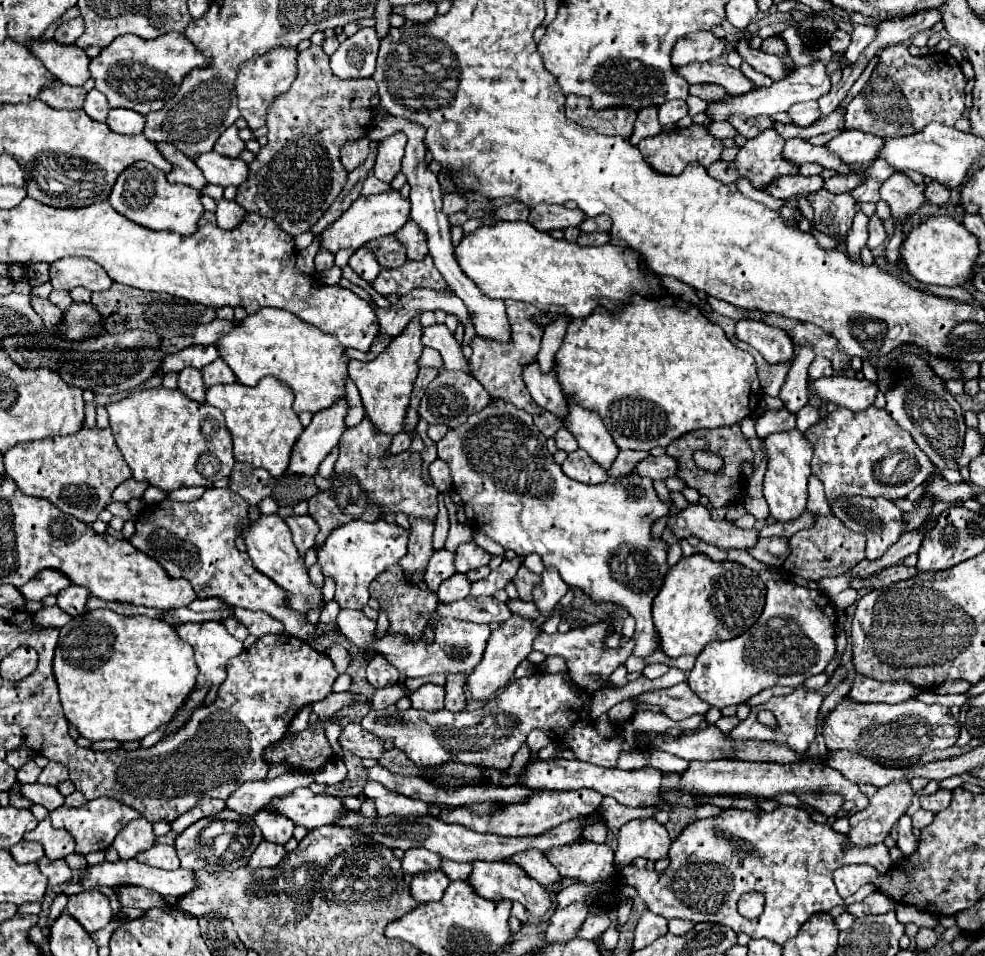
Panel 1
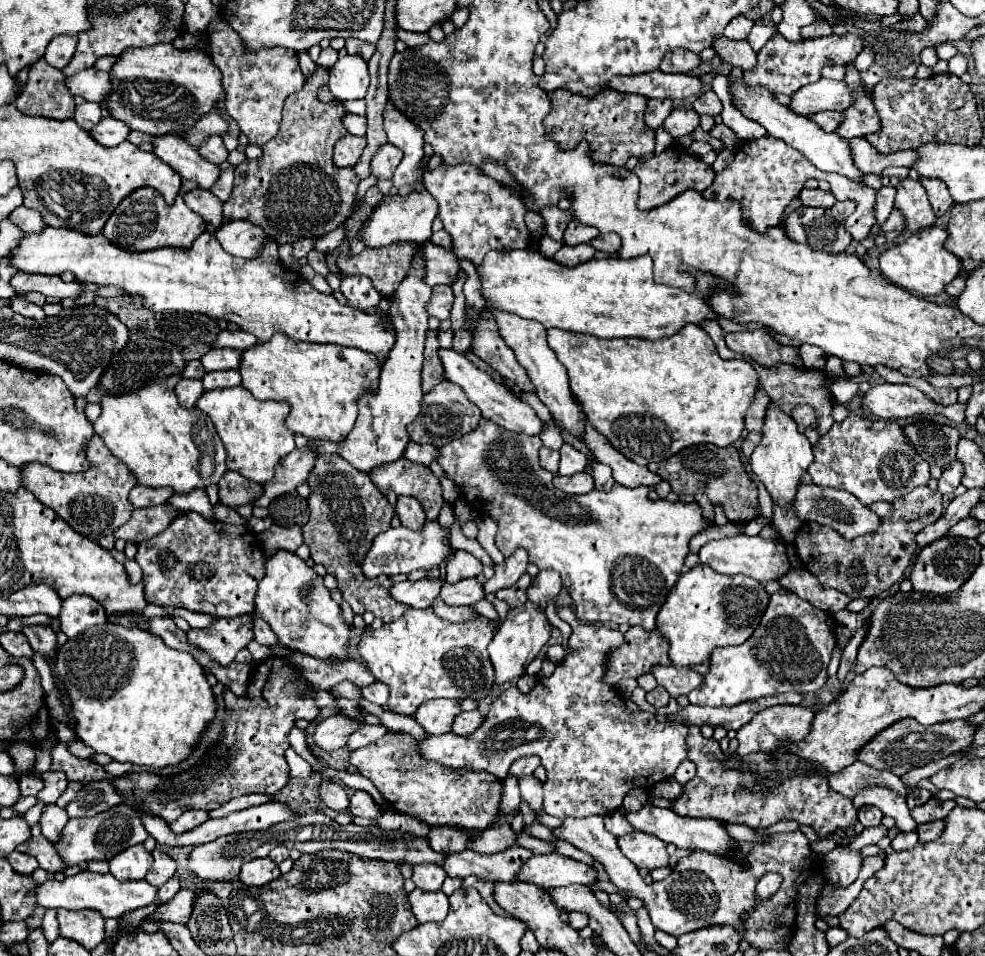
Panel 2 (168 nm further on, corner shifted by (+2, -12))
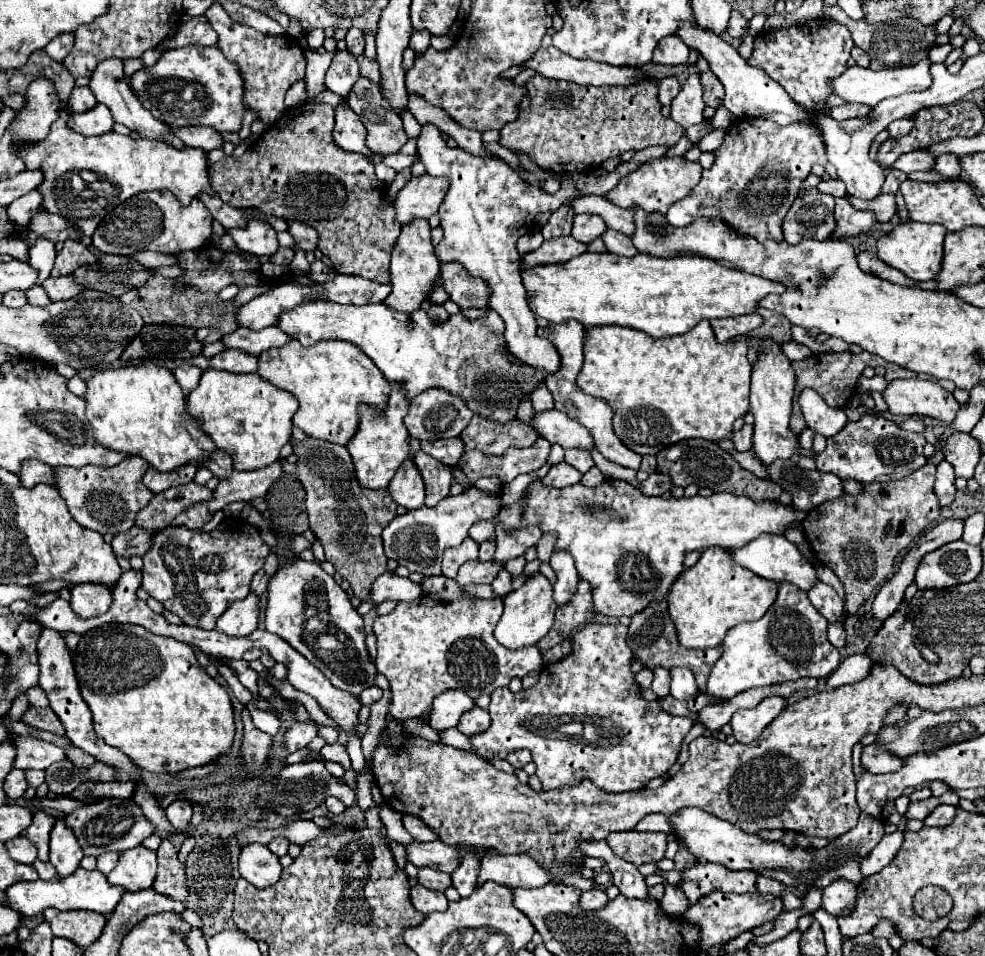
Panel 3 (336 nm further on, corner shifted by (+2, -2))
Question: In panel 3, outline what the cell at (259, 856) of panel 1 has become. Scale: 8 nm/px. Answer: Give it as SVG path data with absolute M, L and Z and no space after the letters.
M263 844L245 846L239 854L239 874L257 888L275 884L281 876L281 864L275 854Z

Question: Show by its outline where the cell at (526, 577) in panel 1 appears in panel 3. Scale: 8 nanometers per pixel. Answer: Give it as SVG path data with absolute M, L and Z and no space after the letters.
M519 556L519 558L513 558L511 562L507 562L507 566L505 566L505 570L511 574L511 578L515 580L515 578L519 578L521 574L523 574L523 570L525 570L525 564L527 564L527 560L523 558L523 556Z

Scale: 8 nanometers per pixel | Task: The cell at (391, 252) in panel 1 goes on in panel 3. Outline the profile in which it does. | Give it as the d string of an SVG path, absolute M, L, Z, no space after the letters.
M313 100L303 102L271 124L257 148L249 148L239 160L225 156L223 160L209 166L209 180L221 200L233 208L257 208L265 216L277 216L285 222L299 220L313 226L319 232L319 250L333 262L335 272L355 274L369 278L379 284L389 284L389 258L393 246L401 234L399 222L395 222L395 210L389 206L377 212L385 184L377 180L373 164L363 154L351 154L335 146L331 132L335 124L335 108L329 104L317 104Z

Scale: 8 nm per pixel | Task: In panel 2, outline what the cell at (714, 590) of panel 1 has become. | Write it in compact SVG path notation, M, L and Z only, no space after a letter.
M705 564L681 574L657 616L657 628L671 644L669 658L673 666L705 664L713 648L743 644L759 626L767 604L765 588L747 576L723 576Z

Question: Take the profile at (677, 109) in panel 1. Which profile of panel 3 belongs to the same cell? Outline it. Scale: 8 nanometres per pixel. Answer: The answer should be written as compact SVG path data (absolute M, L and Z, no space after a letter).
M691 74L687 82L683 84L681 92L671 102L671 118L683 128L699 124L703 120L703 98L701 96L703 96L703 88L699 82L699 74Z

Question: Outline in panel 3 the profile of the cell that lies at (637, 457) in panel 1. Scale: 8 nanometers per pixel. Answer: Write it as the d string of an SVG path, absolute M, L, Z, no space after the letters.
M593 466L589 472L585 472L583 474L583 480L581 480L585 486L599 486L599 484L603 484L605 482L605 476L603 476L603 472L597 468L597 466Z

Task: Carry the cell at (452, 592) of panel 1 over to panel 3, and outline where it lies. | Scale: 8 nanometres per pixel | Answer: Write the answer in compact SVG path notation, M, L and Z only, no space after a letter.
M467 562L459 568L459 574L455 578L455 582L459 586L477 586L477 584L489 584L497 572L501 570L501 566L495 566L495 562Z

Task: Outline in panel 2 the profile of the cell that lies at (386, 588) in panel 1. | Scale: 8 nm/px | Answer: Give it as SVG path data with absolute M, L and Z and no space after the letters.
M323 454L317 456L311 476L307 478L311 494L307 498L309 504L309 522L303 526L305 544L311 548L311 558L315 564L323 564L327 572L335 574L337 588L343 592L343 600L353 608L355 614L371 612L381 620L397 620L409 610L403 604L397 604L391 594L391 580L387 576L377 576L375 580L367 580L359 562L363 562L365 552L371 548L377 534L389 530L391 518L395 516L395 508L387 502L383 492L375 488L367 474L355 470L347 460L339 454Z

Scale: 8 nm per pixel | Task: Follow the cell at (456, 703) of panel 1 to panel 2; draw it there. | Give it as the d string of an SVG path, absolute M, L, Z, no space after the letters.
M479 710L473 712L461 712L455 722L453 722L453 732L459 736L469 736L471 732L475 732L479 728L479 724L483 724L483 716Z

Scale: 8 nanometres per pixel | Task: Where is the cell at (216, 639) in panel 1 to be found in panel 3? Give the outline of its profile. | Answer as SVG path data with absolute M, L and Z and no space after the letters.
M249 594L247 598L233 602L219 616L215 630L231 638L241 638L251 634L257 628L257 622L259 622L259 600L255 598L255 594Z

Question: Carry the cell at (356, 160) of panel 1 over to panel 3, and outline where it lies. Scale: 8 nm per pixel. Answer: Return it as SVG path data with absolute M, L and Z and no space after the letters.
M337 108L335 110L335 128L333 128L333 140L335 144L345 152L359 152L369 156L371 152L365 146L367 130L359 116L351 108Z

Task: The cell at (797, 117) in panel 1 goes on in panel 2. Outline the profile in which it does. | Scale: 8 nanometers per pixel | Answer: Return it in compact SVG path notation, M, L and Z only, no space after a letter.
M817 112L811 116L825 132L835 132L843 122L843 112Z

